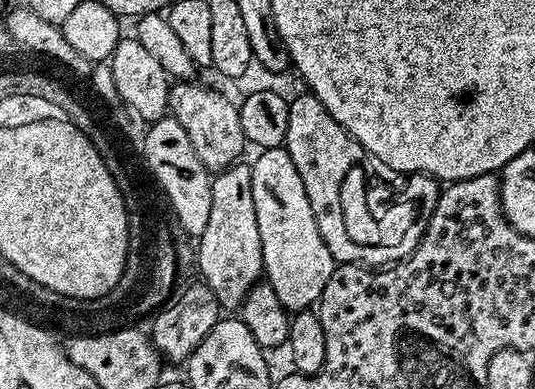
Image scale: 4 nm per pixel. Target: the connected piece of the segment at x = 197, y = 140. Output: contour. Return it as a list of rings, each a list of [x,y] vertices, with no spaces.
[[[177,81],[169,88],[169,111],[172,118],[187,129],[187,137],[191,137],[191,149],[195,149],[195,157],[211,173],[225,170],[242,158],[247,150],[243,125],[239,125],[238,104],[232,103],[221,91],[213,87],[204,87],[194,81]]]

